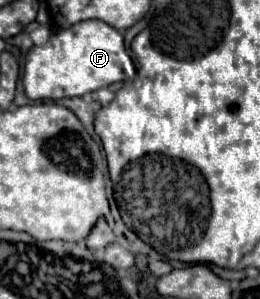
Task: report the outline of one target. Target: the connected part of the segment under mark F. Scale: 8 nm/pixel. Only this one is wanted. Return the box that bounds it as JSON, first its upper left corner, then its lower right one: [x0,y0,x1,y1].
[22,20,135,100]

